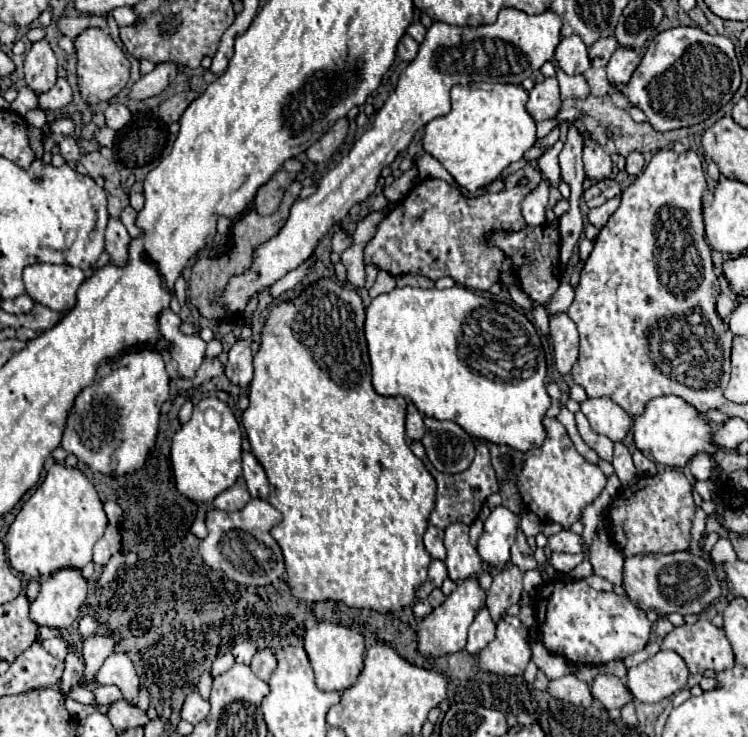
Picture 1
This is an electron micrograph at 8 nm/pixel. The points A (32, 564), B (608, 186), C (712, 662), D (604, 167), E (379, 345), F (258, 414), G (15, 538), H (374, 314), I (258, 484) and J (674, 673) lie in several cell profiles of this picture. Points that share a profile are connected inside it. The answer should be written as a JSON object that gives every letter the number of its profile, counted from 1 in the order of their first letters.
{"A":1,"B":2,"C":3,"D":4,"E":5,"F":6,"G":1,"H":5,"I":7,"J":8}

